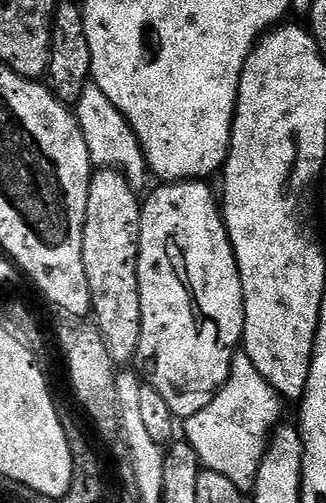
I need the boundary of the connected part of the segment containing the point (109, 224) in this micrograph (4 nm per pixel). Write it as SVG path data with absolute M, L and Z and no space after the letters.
M101 168L91 177L89 186L89 202L87 203L87 217L85 218L85 230L83 231L83 261L85 262L85 272L89 278L89 288L91 290L91 304L93 307L93 320L103 339L107 341L107 349L111 359L116 365L127 366L130 360L134 361L139 355L139 343L141 342L141 290L139 289L139 223L143 217L140 193L132 186L130 179L120 169Z

